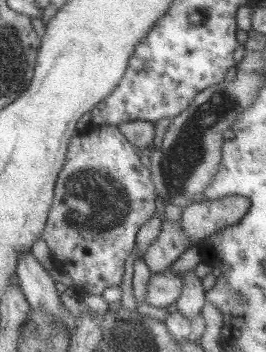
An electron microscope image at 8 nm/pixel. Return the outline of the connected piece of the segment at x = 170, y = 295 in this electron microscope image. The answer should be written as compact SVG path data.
M172 269L153 275L146 299L154 307L166 308L168 305L176 305L183 297L183 292L184 275Z

